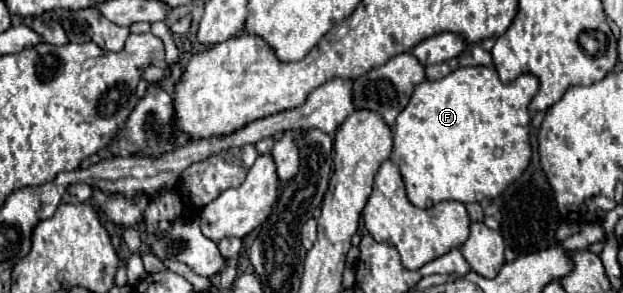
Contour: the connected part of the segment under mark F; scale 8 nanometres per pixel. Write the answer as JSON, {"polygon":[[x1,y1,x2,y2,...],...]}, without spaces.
{"polygon":[[489,66,457,68,441,80,425,80,415,86,407,108,395,120,391,152,391,160,401,170,407,198,419,208,429,208,443,200,469,204,499,196,523,174,531,160,531,114,527,106,537,90,539,80,533,74,521,74,513,82,503,84,497,70]]}

